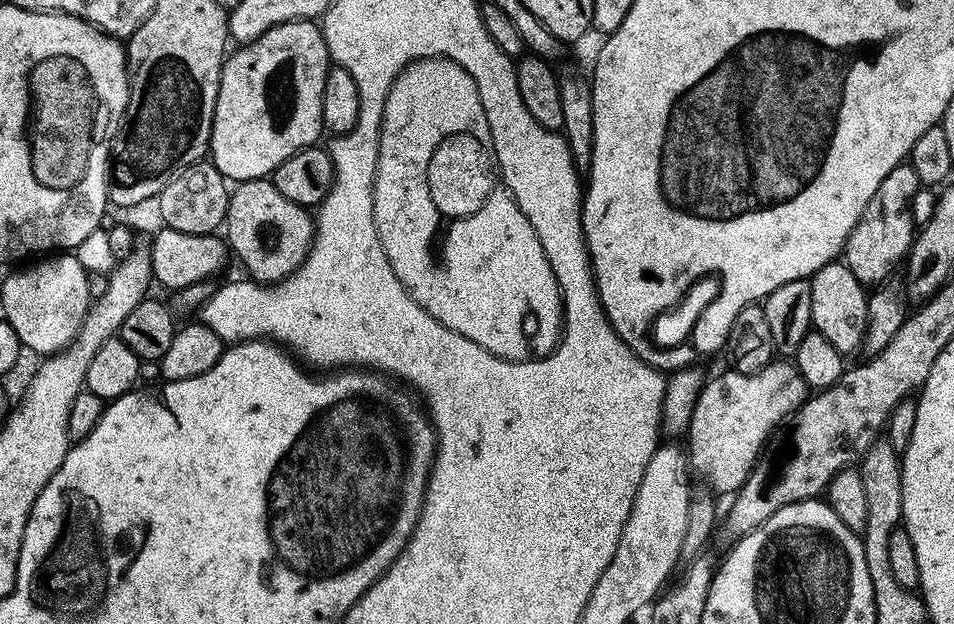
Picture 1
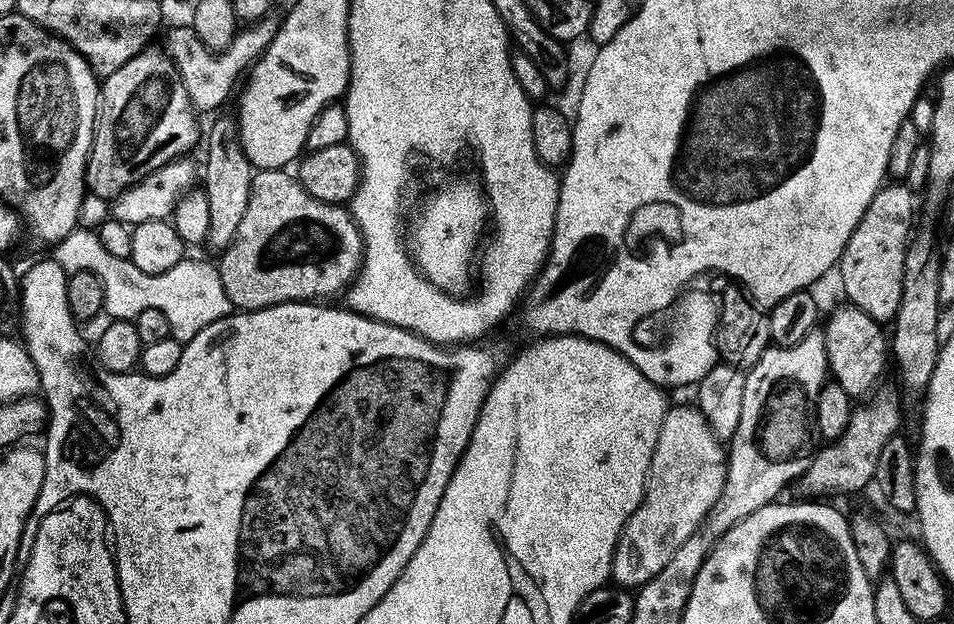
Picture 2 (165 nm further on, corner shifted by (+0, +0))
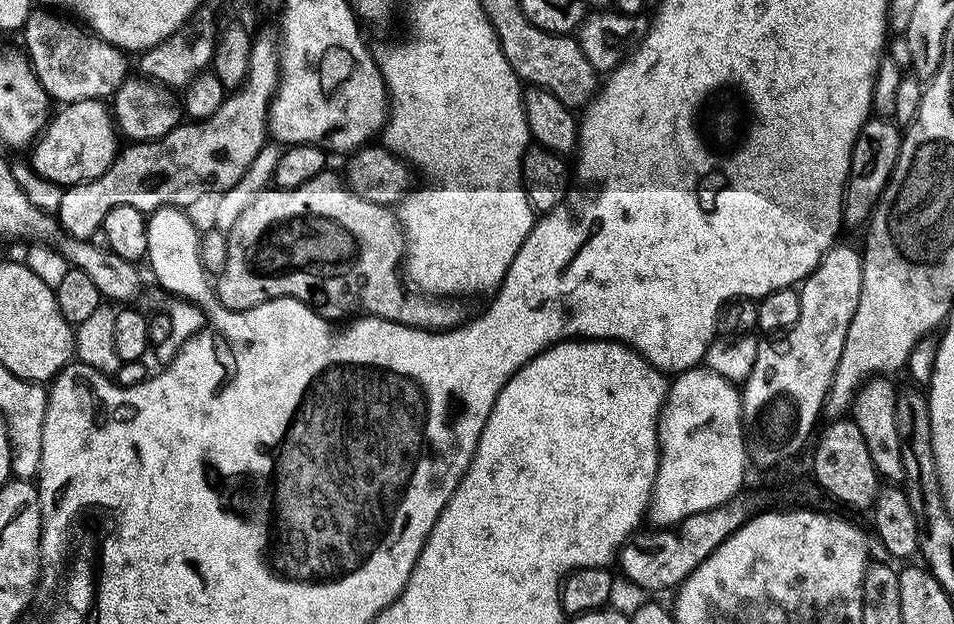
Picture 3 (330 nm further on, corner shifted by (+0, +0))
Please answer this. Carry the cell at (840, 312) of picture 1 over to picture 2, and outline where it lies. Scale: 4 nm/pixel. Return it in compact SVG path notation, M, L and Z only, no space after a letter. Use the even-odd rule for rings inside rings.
M841 303L841 308L832 312L828 325L822 328L824 333L824 345L828 355L828 371L831 379L846 394L853 398L864 398L876 391L880 380L884 376L884 367L890 364L890 340L883 332L881 321L870 318L862 310L858 310L853 304Z

